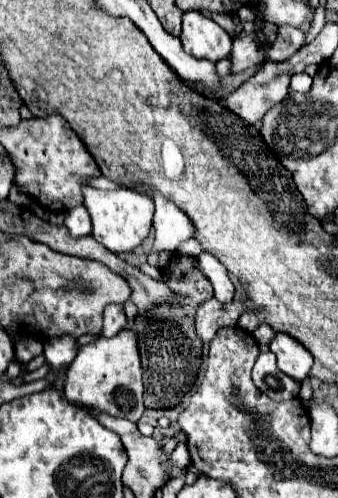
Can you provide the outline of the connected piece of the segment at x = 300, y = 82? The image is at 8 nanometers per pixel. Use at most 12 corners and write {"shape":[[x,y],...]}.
{"shape":[[305,72],[294,74],[290,90],[307,93],[313,78]]}

